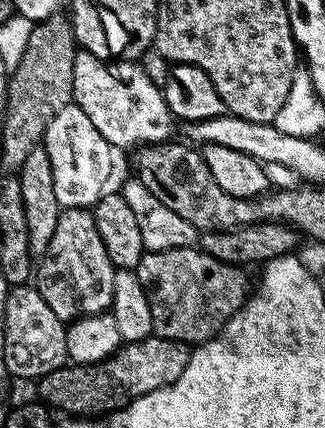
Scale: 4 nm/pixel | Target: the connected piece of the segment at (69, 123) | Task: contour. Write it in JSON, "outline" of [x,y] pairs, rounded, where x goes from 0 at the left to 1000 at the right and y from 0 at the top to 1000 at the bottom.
{"outline":[[[228,243],[191,252],[191,262],[154,280],[129,339],[154,364],[154,393],[166,393],[166,458],[178,458],[178,477],[191,486],[243,491],[292,484],[345,407],[351,346],[320,325],[314,308],[289,299],[277,271]]]}

